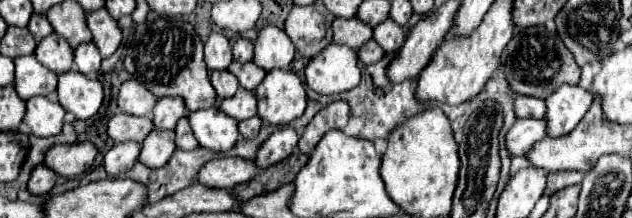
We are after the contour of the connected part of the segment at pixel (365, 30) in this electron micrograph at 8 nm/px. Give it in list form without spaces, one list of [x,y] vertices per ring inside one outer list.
[[[336,18],[332,22],[334,30],[334,42],[336,44],[348,44],[352,50],[358,50],[362,44],[366,44],[372,38],[372,26],[354,18]]]

